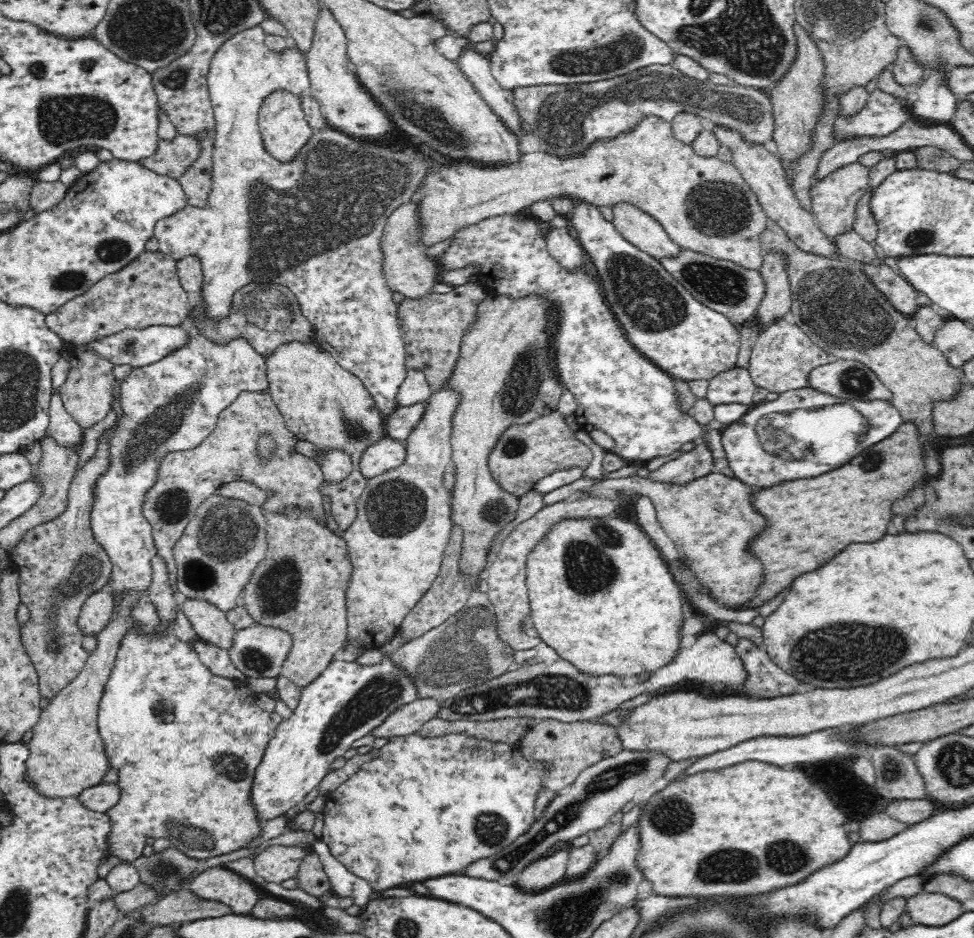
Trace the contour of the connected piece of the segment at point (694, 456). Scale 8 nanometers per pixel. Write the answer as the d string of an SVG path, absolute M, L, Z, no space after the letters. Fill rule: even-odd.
M700 443L695 451L682 453L679 458L650 471L648 478L656 483L688 485L712 472L716 470L711 453L704 443Z

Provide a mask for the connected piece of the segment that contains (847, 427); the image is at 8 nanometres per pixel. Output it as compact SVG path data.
M804 387L780 393L775 401L764 400L751 406L741 420L723 428L723 443L730 467L738 480L752 488L770 488L774 482L818 476L822 472L840 468L866 448L889 438L902 424L904 423L898 409L890 402L852 402Z

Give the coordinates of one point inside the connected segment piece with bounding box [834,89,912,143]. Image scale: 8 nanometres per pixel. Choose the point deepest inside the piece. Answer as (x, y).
(883, 114)

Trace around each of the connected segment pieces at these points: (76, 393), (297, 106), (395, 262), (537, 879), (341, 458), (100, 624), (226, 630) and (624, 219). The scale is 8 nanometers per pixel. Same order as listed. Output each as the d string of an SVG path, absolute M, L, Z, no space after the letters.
M73 350L67 355L70 368L66 380L61 384L60 394L64 407L73 420L84 430L105 419L112 408L112 382L115 380L114 364L101 356L90 354L87 350Z
M286 91L270 94L259 110L259 131L262 135L263 145L266 152L282 164L294 162L304 145L313 136L312 127L307 123L303 108L301 107L301 96L294 96Z
M417 199L402 204L392 212L381 236L381 271L390 292L398 292L404 298L417 299L426 296L428 290L438 283L442 270L437 268L435 259L424 255L427 246L419 244Z
M568 850L558 851L554 856L543 856L530 868L526 868L515 880L526 892L540 892L540 890L552 888L554 884L564 880L568 859Z
M298 442L296 451L320 466L326 485L338 485L346 481L346 476L350 476L350 472L356 468L352 454L340 448L330 448L323 452L316 443Z
M98 591L82 605L77 625L83 636L98 635L111 622L113 600L110 593Z
M181 597L180 607L190 619L198 638L209 644L229 648L235 629L222 609L196 597Z
M618 204L612 209L615 215L613 226L630 244L658 261L680 256L681 248L670 240L667 232L652 216L631 204Z

